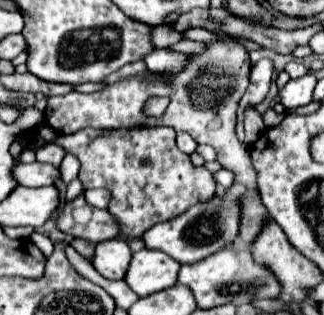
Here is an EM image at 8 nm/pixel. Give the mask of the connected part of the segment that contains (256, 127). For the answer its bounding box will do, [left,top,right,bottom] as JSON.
[244,109,264,145]

